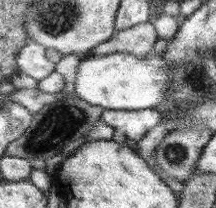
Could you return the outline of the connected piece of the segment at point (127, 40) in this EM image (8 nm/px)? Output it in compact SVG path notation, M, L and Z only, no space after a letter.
M151 21L116 31L109 40L98 44L83 57L105 56L115 52L127 52L133 56L146 56L153 52L158 34Z

